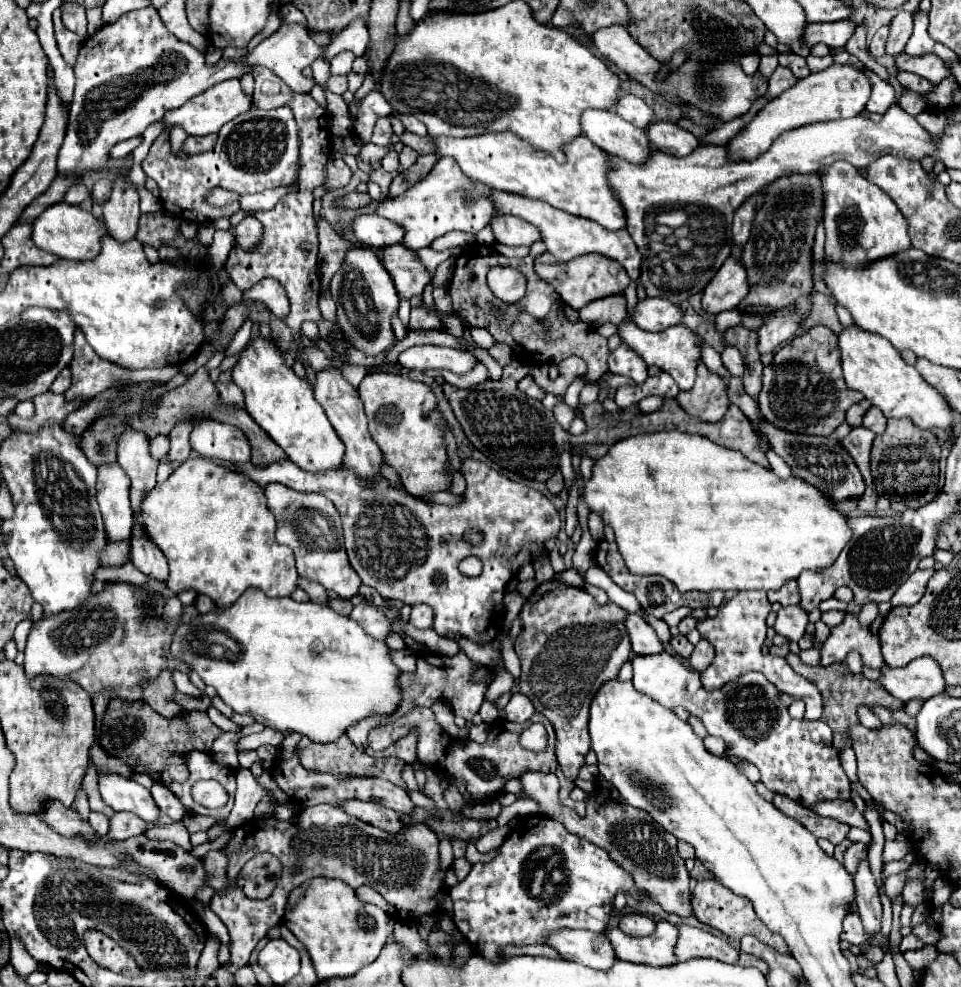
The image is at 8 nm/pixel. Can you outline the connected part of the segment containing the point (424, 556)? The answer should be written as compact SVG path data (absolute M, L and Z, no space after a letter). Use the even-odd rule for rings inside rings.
M289 459L271 463L265 469L257 469L251 463L241 463L239 467L249 479L261 485L283 483L295 491L325 495L341 515L349 563L363 585L377 589L385 599L395 599L405 605L429 605L435 611L433 629L439 635L461 633L475 643L489 643L497 637L509 579L515 577L525 563L541 561L545 553L543 543L559 533L559 513L545 495L507 479L475 459L463 461L461 473L467 481L467 489L463 503L457 507L415 499L393 487L383 475L375 475L373 483L367 485L365 479L349 469L315 475L301 471ZM471 529L483 535L479 545L463 541L463 535ZM469 555L477 555L483 561L483 573L475 579L461 575L457 569L459 561ZM399 571L409 573L399 579Z

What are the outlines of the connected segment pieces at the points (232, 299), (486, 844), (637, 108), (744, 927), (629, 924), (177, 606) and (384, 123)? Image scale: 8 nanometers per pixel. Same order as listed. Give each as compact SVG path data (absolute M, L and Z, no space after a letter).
M229 281L227 285L223 285L223 289L221 289L221 295L223 295L223 301L225 301L225 305L235 305L235 303L239 303L243 297L243 293L235 287L235 283L233 281Z
M505 825L505 827L495 827L493 831L489 831L487 835L483 835L483 837L475 843L477 851L479 851L479 853L489 853L489 851L499 849L501 843L505 841L505 837L507 837L507 831L509 831L507 825Z
M629 93L623 95L623 97L615 103L613 111L615 111L617 115L621 115L625 121L629 121L629 123L633 123L635 127L639 127L639 129L647 129L649 123L655 121L653 109L651 109L643 99L639 99L639 97L635 97L635 95L629 95Z
M703 879L703 881L699 881L699 883L695 885L691 905L693 905L693 915L695 915L701 923L705 923L705 925L709 925L709 927L713 927L713 929L725 933L725 935L731 937L731 939L741 939L743 935L753 935L753 937L757 937L761 943L765 943L765 945L777 949L779 953L789 953L789 949L787 949L785 941L781 939L781 935L769 931L769 929L761 923L761 919L757 919L751 901L745 899L745 897L737 897L735 893L731 893L729 889L725 889L721 883L717 883L715 879Z
M633 913L633 915L625 915L621 917L621 931L631 935L631 937L647 937L655 931L655 921L647 915L639 915L639 913Z
M171 597L171 599L167 599L167 603L165 603L165 611L163 611L163 620L166 623L170 623L173 621L178 621L181 618L181 601L177 599L177 597Z
M389 117L379 119L379 121L375 123L371 143L375 143L375 145L383 145L383 147L385 147L385 145L389 145L391 133L393 133L393 129L391 129L391 119L389 119Z

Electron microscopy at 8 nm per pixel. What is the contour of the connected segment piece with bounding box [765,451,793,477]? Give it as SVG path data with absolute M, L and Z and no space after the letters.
M767 451L765 455L767 455L767 461L769 461L769 467L771 467L779 477L791 477L791 475L793 475L791 469L787 467L787 463L785 463L779 455L775 455L773 451Z

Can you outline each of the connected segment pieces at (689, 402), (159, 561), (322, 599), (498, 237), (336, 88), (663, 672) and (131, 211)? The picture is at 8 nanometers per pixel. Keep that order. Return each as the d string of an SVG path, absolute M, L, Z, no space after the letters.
M703 363L697 367L697 381L691 391L681 391L675 399L679 405L691 415L701 421L719 421L727 407L727 385L729 381L711 373Z
M137 525L137 529L133 531L133 551L131 551L131 561L133 565L145 573L151 579L157 581L167 581L169 577L169 565L165 555L145 537L145 533L141 531L141 527Z
M301 577L301 579L299 579L299 589L307 591L309 597L311 597L311 601L317 601L317 603L321 603L321 605L327 605L327 591L325 591L319 583L313 583L313 581Z
M497 215L491 221L491 227L495 233L495 241L503 243L503 245L531 247L535 241L541 241L541 233L537 233L537 227L523 221L521 217Z
M331 76L322 88L342 95L348 90L347 78L345 76Z
M663 651L659 655L649 655L649 657L631 657L631 665L633 665L633 685L637 691L653 697L663 707L669 707L669 709L683 707L691 715L699 717L703 721L705 729L709 731L709 735L721 737L727 743L731 755L747 759L761 771L761 781L773 793L787 795L793 801L801 803L803 807L811 807L817 801L827 801L827 799L851 801L851 795L849 795L851 783L841 767L839 753L831 743L833 731L823 721L793 719L787 711L787 705L783 705L783 701L779 699L777 687L773 687L773 683L769 683L765 679L765 675L761 675L757 671L749 671L749 673L741 675L741 679L733 679L733 683L725 683L725 687L721 687L717 691L705 691L705 687L701 687L699 673L689 669L687 665L683 665L677 657L673 657L667 651Z
M119 175L113 181L113 191L107 203L103 205L105 225L113 239L119 243L133 239L137 233L137 221L139 221L139 193L133 183L127 181L125 175Z

